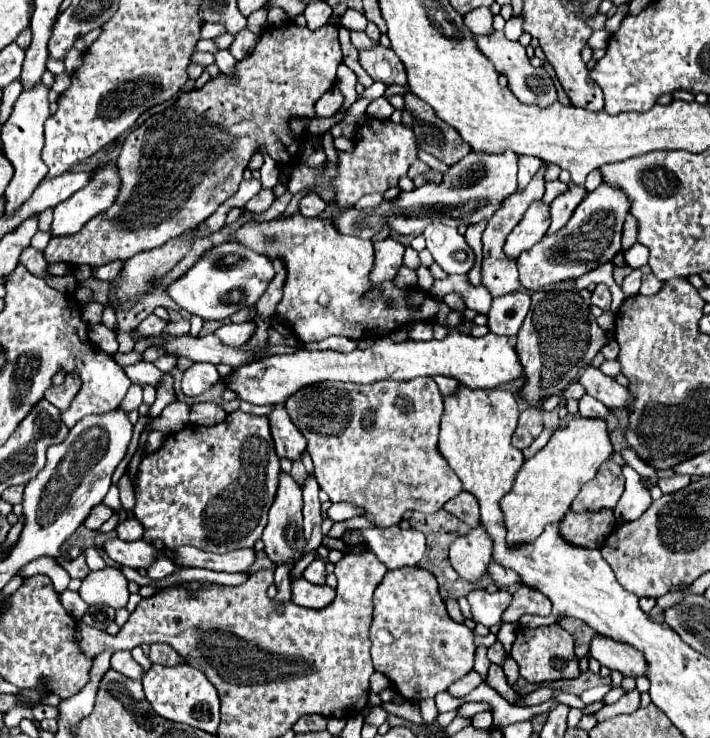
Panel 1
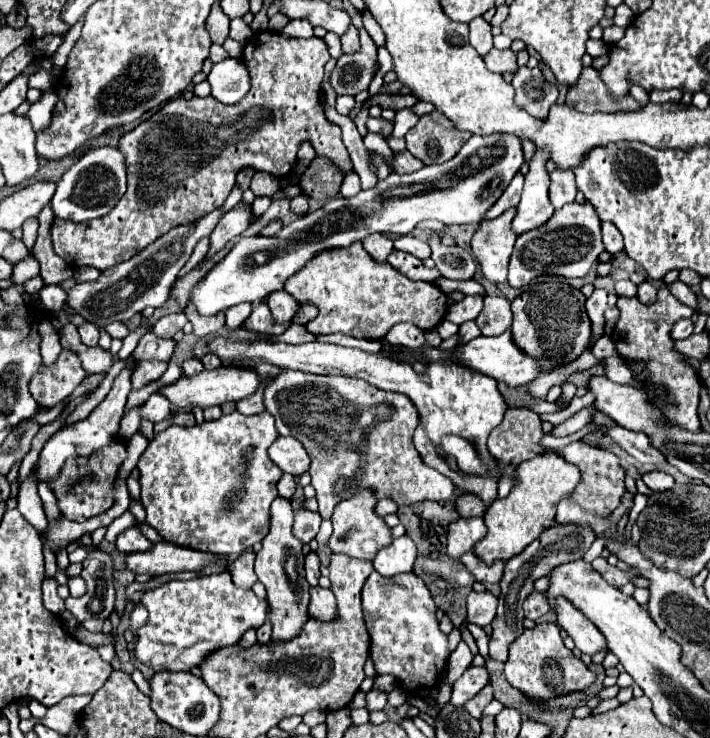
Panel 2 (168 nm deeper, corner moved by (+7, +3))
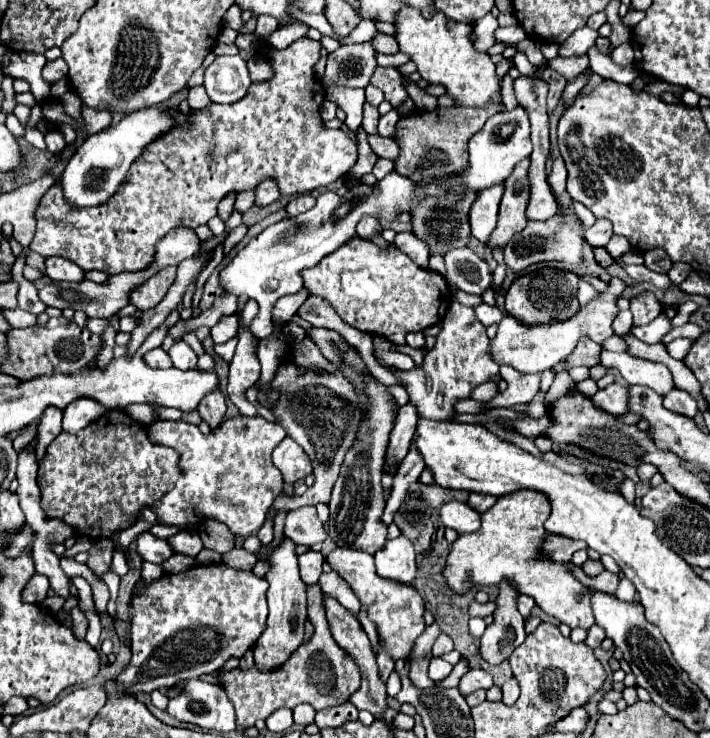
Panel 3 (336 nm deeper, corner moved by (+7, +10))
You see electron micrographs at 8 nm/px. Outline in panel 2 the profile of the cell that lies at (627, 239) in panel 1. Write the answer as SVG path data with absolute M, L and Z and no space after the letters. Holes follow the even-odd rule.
M602 222L602 242L606 246L606 252L610 254L618 254L622 252L622 236L618 232L618 228L614 224L608 224L608 222Z

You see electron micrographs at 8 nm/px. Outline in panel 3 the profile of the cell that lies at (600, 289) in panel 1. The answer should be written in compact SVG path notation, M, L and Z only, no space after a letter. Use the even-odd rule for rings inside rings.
M582 337L576 345L576 349L572 351L572 355L568 357L570 361L570 367L576 367L576 365L584 365L584 367L592 367L592 365L598 365L598 357L600 357L600 351L602 347L598 343L594 343L590 337Z

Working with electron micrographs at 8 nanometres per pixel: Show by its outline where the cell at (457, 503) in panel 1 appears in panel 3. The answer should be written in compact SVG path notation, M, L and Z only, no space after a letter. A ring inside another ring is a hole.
M470 493L470 499L468 499L468 505L472 509L476 509L478 513L484 513L494 503L496 503L496 497L488 497L488 495L482 495L482 493Z

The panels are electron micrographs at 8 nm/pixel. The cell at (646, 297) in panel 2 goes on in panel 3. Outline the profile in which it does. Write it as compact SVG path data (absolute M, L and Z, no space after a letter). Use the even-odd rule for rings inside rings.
M644 291L630 299L630 311L634 315L634 325L638 327L656 319L660 315L662 307L652 291Z

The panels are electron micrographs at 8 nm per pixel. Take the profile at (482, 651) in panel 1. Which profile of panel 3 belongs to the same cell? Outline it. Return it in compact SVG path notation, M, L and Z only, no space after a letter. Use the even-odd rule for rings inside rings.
M470 669L462 679L460 679L460 693L466 697L470 695L472 691L476 689L490 689L494 683L492 683L492 675L486 673L484 669Z

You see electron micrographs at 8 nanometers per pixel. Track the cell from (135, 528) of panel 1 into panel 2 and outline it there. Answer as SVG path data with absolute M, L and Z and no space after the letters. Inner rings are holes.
M138 526L134 528L128 528L126 532L122 532L118 536L118 542L116 542L116 548L122 552L122 554L132 554L132 552L148 552L152 548L152 542L146 540L140 532Z

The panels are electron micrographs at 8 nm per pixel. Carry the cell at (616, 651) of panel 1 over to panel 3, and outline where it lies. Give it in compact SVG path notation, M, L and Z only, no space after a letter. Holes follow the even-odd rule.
M522 489L508 493L508 497L498 497L496 505L482 515L482 527L478 531L456 539L446 559L444 577L456 593L466 593L470 587L498 585L502 579L510 579L520 593L534 597L536 605L558 619L558 623L564 623L570 629L580 627L588 631L594 625L594 615L586 587L576 581L562 563L548 561L540 553L540 543L546 535L546 519L548 497L544 497L544 493Z

